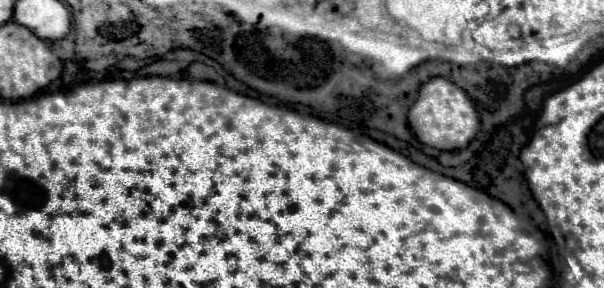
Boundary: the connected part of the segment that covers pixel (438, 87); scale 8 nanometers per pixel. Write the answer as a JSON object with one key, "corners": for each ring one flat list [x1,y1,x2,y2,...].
{"corners":[[430,78,420,88,418,100,408,112,408,124,422,144,432,146,436,150,466,148,466,144,470,144,470,140,476,136,480,128,478,112,470,102,470,98,466,96,466,92,446,78]]}

